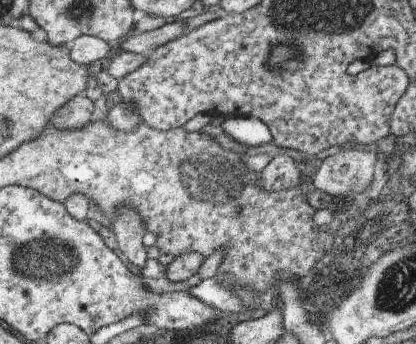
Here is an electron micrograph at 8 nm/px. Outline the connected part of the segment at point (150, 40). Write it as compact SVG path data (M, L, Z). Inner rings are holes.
M174 21L170 24L165 23L165 26L144 32L143 34L132 32L127 42L121 44L121 48L118 50L112 50L110 56L117 56L121 50L123 52L133 52L149 56L156 48L172 40L177 40L177 38L181 38L185 34L189 34L189 30L183 24L185 24L185 21Z

